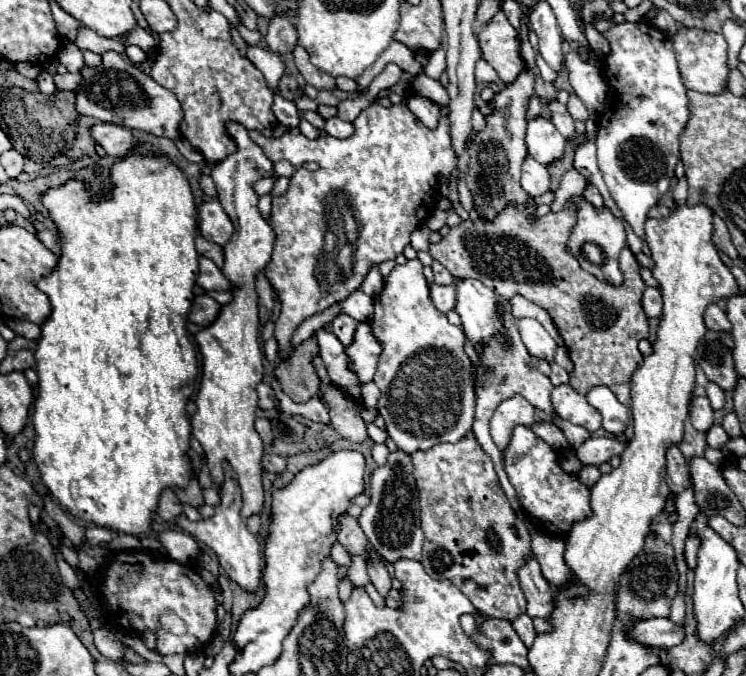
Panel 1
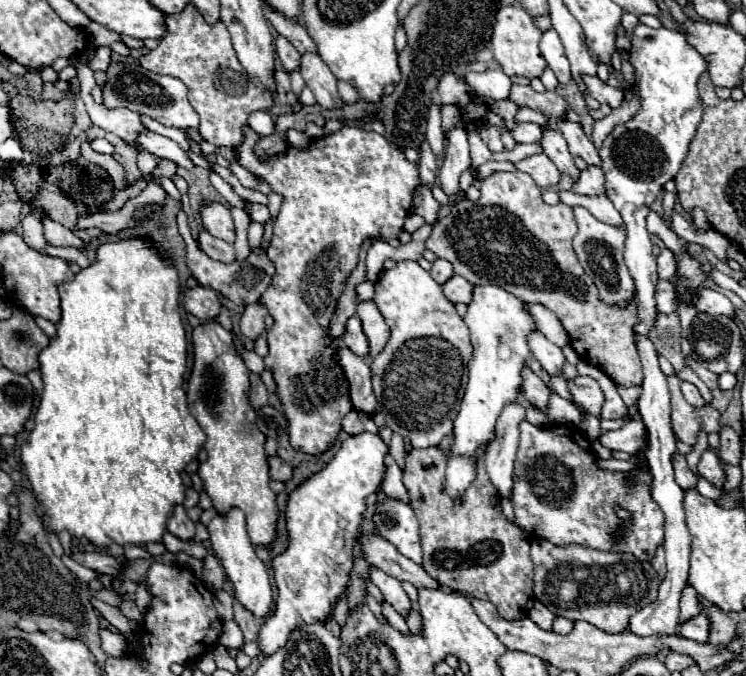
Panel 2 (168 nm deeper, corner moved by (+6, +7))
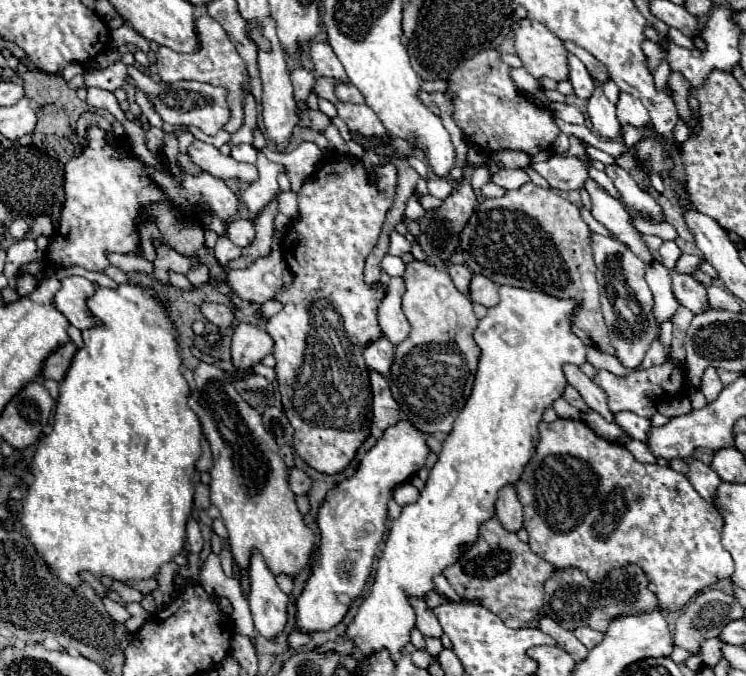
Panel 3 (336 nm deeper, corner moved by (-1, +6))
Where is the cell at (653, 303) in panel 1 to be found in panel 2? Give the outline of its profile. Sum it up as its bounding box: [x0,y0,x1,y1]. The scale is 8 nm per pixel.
[655,281,677,313]

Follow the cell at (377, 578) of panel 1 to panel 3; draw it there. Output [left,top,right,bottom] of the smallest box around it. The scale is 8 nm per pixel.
[412,598,442,638]

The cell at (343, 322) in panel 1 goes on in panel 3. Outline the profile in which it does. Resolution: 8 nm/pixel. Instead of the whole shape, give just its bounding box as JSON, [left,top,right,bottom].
[364,338,394,376]

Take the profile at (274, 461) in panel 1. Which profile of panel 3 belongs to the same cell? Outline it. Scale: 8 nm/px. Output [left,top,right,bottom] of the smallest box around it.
[288,468,310,494]

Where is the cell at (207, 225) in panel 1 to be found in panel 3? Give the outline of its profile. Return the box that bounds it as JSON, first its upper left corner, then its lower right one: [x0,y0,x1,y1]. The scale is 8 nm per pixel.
[226,218,254,248]

